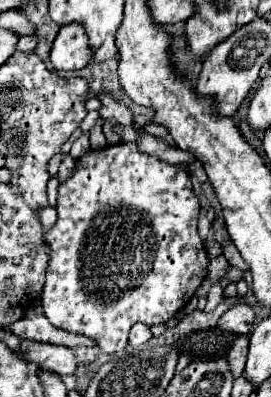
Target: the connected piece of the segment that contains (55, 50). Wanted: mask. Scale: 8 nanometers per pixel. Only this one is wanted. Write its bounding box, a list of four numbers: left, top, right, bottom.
[51,24,91,72]

